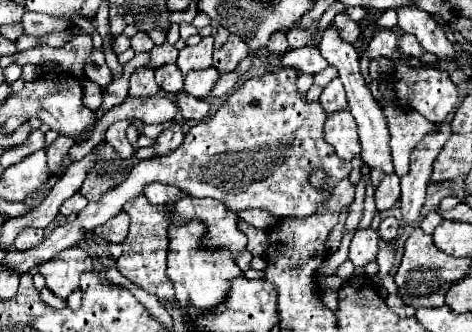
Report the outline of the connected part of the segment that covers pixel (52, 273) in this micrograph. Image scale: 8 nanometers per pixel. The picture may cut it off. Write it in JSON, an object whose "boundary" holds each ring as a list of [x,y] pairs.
{"boundary":[[[78,247],[68,249],[38,267],[38,273],[46,277],[48,289],[60,299],[68,299],[68,295],[80,287],[78,279],[86,271],[92,271],[92,257]]]}

